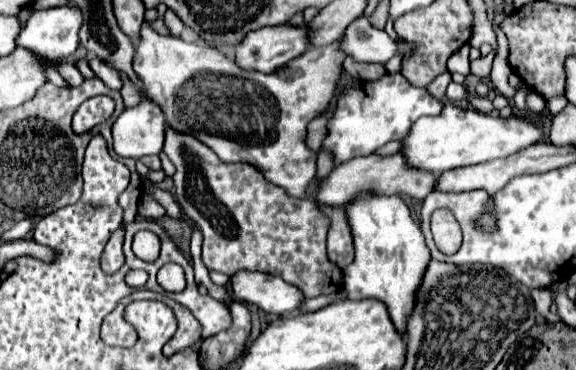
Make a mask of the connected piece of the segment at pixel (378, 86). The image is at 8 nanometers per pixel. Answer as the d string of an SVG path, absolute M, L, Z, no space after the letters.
M385 78L357 86L343 86L337 94L333 116L327 122L327 138L321 148L333 152L335 164L343 164L353 156L367 156L391 140L403 140L413 122L421 116L439 114L443 104L435 100L425 88L411 86L405 78Z

